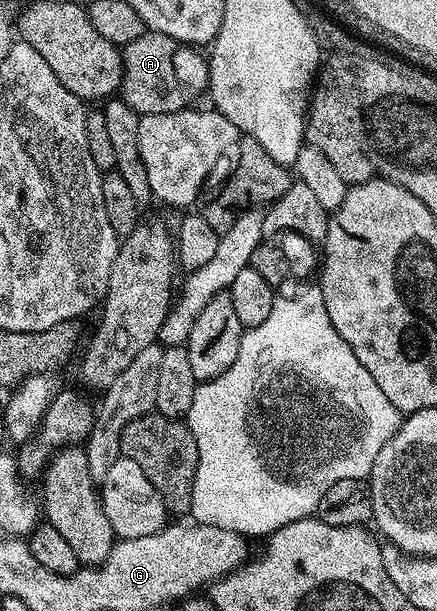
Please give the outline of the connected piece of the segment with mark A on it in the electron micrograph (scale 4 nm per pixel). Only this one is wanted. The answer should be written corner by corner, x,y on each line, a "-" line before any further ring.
145,30
138,41
130,41
122,49
124,56
124,81
122,84
123,98
130,109
142,115
165,115
185,110
185,88
176,76
178,58
176,40
166,37
166,33

